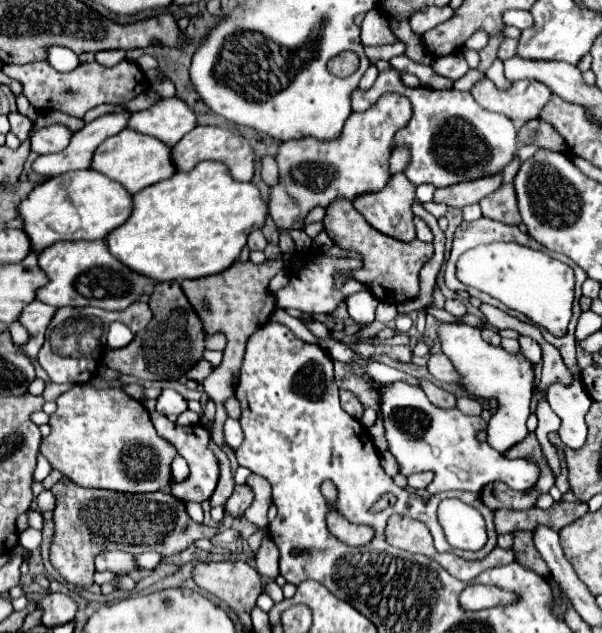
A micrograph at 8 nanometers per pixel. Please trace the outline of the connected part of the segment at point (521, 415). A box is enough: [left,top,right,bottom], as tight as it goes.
[438,324,534,454]

